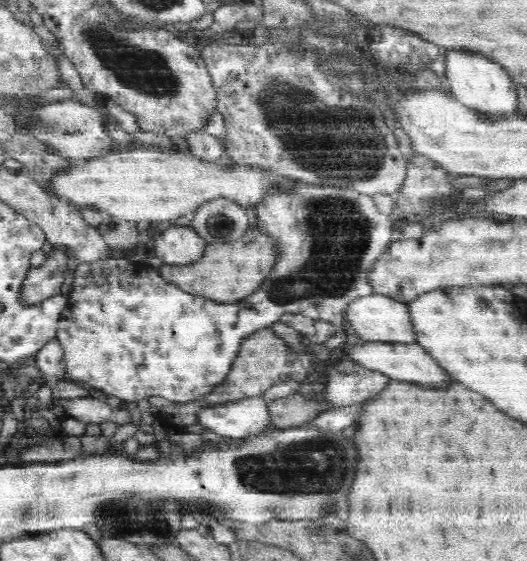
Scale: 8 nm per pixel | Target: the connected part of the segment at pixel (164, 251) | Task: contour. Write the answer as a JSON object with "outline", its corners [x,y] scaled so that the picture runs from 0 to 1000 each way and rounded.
{"outline":[[[313,399],[290,421],[292,465],[340,472],[374,469],[391,453],[395,431],[364,403]]]}

